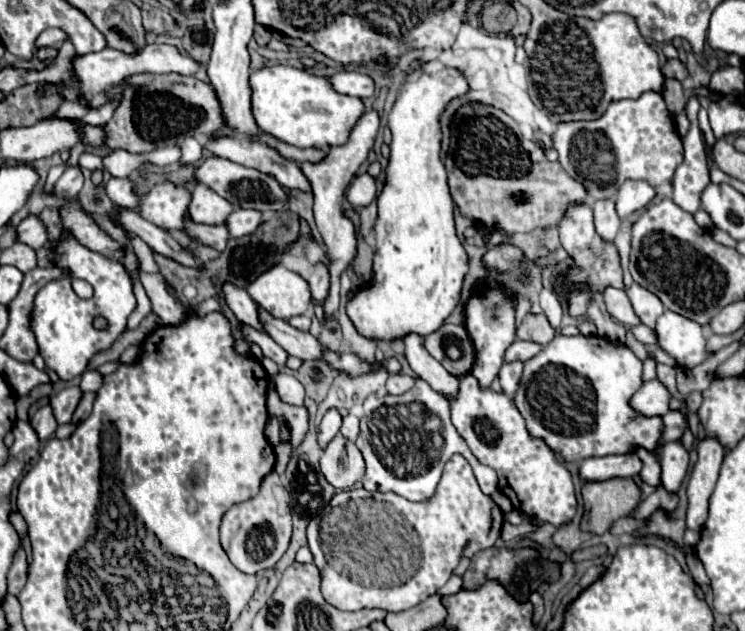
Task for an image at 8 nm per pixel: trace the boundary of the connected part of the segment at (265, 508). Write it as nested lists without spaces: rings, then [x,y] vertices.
[[[272,471],[264,477],[260,493],[244,503],[230,507],[220,525],[220,541],[230,561],[242,573],[258,573],[262,569],[274,567],[286,553],[292,535],[290,519],[290,493],[284,489],[280,475]]]

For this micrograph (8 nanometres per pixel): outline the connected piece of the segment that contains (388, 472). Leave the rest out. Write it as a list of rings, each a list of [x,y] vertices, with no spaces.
[[[416,379],[414,387],[404,393],[404,395],[384,395],[384,397],[374,397],[370,395],[364,403],[364,417],[360,419],[360,435],[356,439],[356,445],[366,461],[366,475],[362,479],[362,487],[368,491],[394,491],[400,497],[406,497],[408,501],[426,501],[432,499],[436,485],[440,481],[442,469],[446,461],[454,455],[460,453],[472,467],[474,475],[478,479],[478,485],[484,493],[492,493],[498,489],[498,475],[492,467],[482,465],[466,447],[464,439],[458,435],[456,427],[450,421],[450,407],[444,395],[438,395],[426,381]]]

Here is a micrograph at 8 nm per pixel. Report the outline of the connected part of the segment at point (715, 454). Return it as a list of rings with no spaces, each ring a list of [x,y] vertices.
[[[706,437],[698,445],[698,461],[692,469],[688,483],[688,509],[686,509],[686,527],[700,531],[708,515],[708,499],[718,481],[720,465],[724,459],[724,449],[718,441]]]

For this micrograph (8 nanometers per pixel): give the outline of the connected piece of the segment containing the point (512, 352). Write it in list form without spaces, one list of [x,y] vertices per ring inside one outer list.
[[[516,341],[512,343],[508,349],[506,349],[506,355],[504,355],[504,361],[510,363],[510,361],[528,361],[532,359],[534,355],[538,355],[542,347],[538,343],[530,343],[530,341]]]

